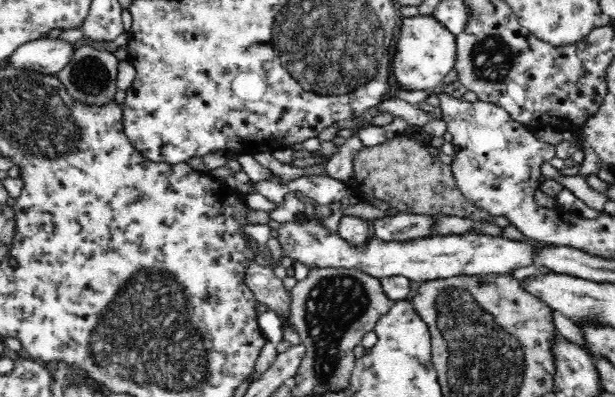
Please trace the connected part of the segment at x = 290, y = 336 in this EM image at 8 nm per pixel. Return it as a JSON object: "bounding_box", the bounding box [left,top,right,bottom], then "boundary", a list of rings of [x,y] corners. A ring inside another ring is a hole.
{"bounding_box":[246,265,300,345],"boundary":[[[250,265],[246,273],[246,284],[254,292],[256,299],[275,311],[282,321],[284,340],[290,345],[300,345],[300,335],[292,317],[292,294],[286,289],[284,281],[274,275],[274,268]]]}

